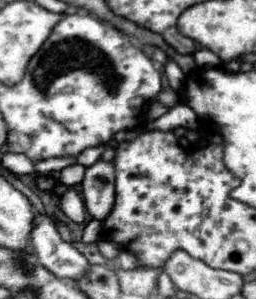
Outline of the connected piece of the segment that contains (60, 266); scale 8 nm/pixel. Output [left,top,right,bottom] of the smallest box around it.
[30,216,90,280]

